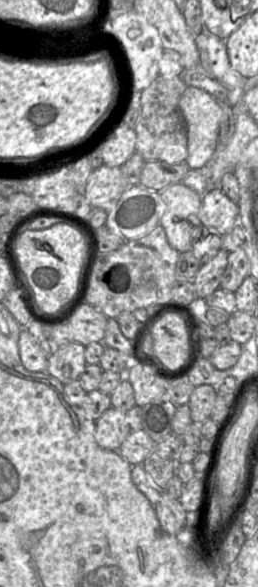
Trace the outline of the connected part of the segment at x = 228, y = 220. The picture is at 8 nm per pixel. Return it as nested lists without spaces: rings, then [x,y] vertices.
[[[210,188],[202,195],[199,219],[203,227],[220,236],[226,235],[238,223],[238,203],[226,196],[220,188]]]

